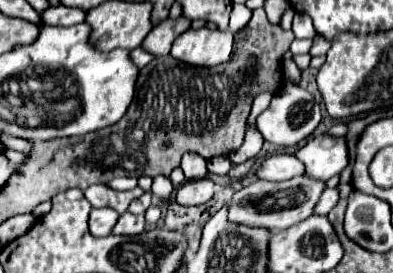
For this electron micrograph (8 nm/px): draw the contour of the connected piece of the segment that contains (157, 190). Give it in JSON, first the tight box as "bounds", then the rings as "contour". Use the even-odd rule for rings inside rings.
{"bounds":[151,175,173,199],"contour":[[[157,175],[157,177],[153,179],[153,187],[151,187],[151,191],[153,191],[157,197],[167,199],[167,197],[171,195],[171,191],[173,191],[171,179],[169,179],[169,177],[165,177],[165,175]]]}

